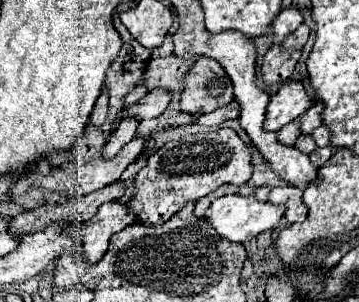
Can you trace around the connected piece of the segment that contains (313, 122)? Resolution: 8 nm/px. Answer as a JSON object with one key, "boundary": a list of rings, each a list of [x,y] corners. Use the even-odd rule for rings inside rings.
{"boundary":[[[321,101],[319,103],[315,103],[309,111],[305,111],[299,119],[301,119],[301,131],[303,133],[313,133],[313,129],[317,129],[323,121],[321,121],[321,113],[323,113],[323,109],[325,109],[325,105],[321,105]]]}

